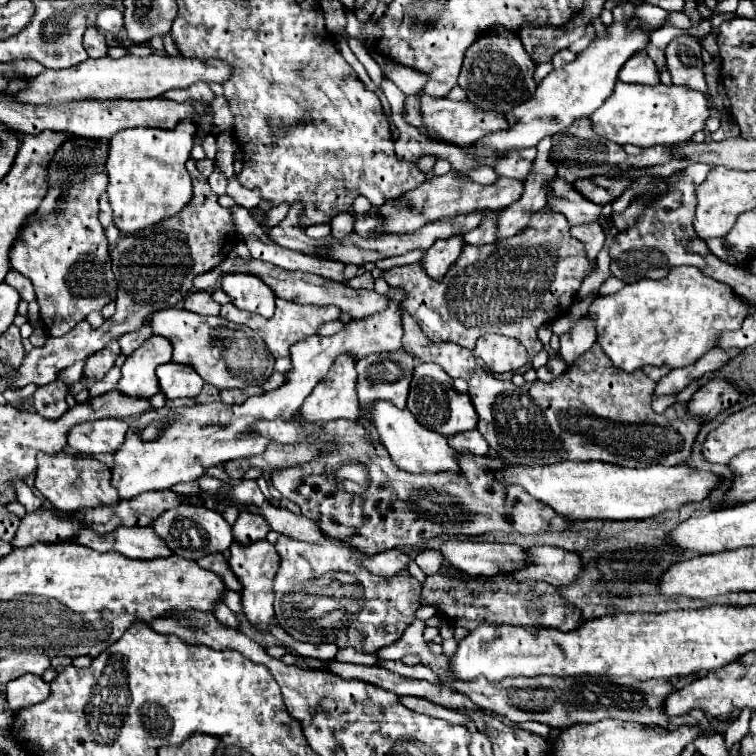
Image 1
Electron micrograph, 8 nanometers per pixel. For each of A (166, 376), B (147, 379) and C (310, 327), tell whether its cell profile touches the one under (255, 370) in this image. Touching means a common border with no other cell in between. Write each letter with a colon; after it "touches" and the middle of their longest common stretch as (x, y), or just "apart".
A: touches (192, 366)
B: touches (169, 341)
C: touches (253, 331)

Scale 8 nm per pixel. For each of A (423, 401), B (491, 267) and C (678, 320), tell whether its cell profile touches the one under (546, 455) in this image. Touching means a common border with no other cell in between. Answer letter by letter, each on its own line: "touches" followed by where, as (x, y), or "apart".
A: touches (474, 408)
B: touches (429, 338)
C: touches (612, 361)

